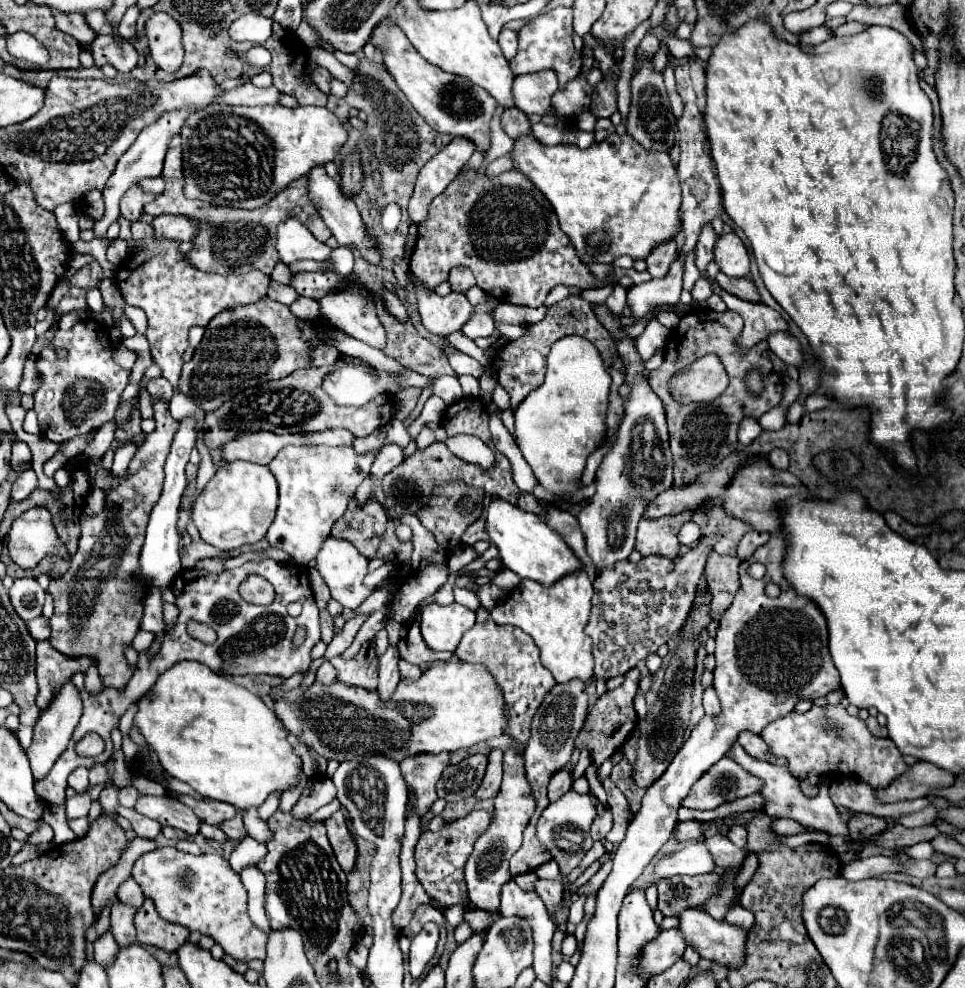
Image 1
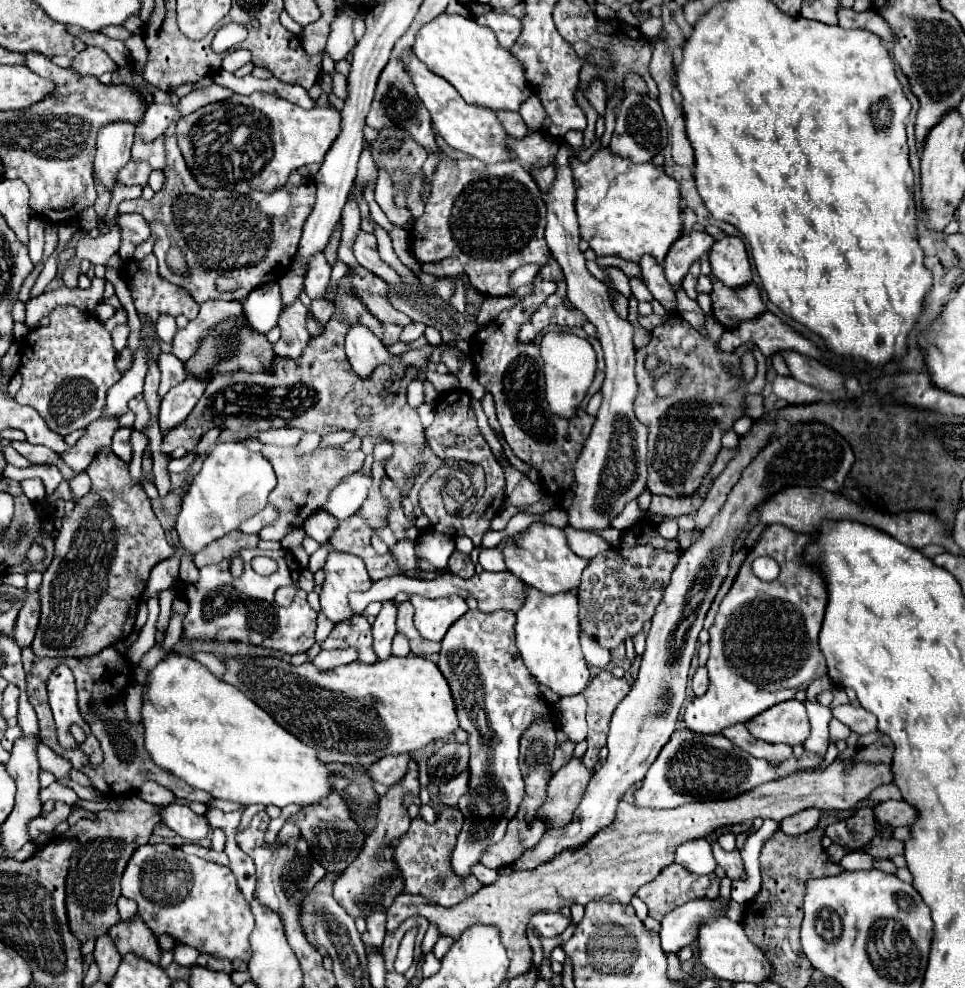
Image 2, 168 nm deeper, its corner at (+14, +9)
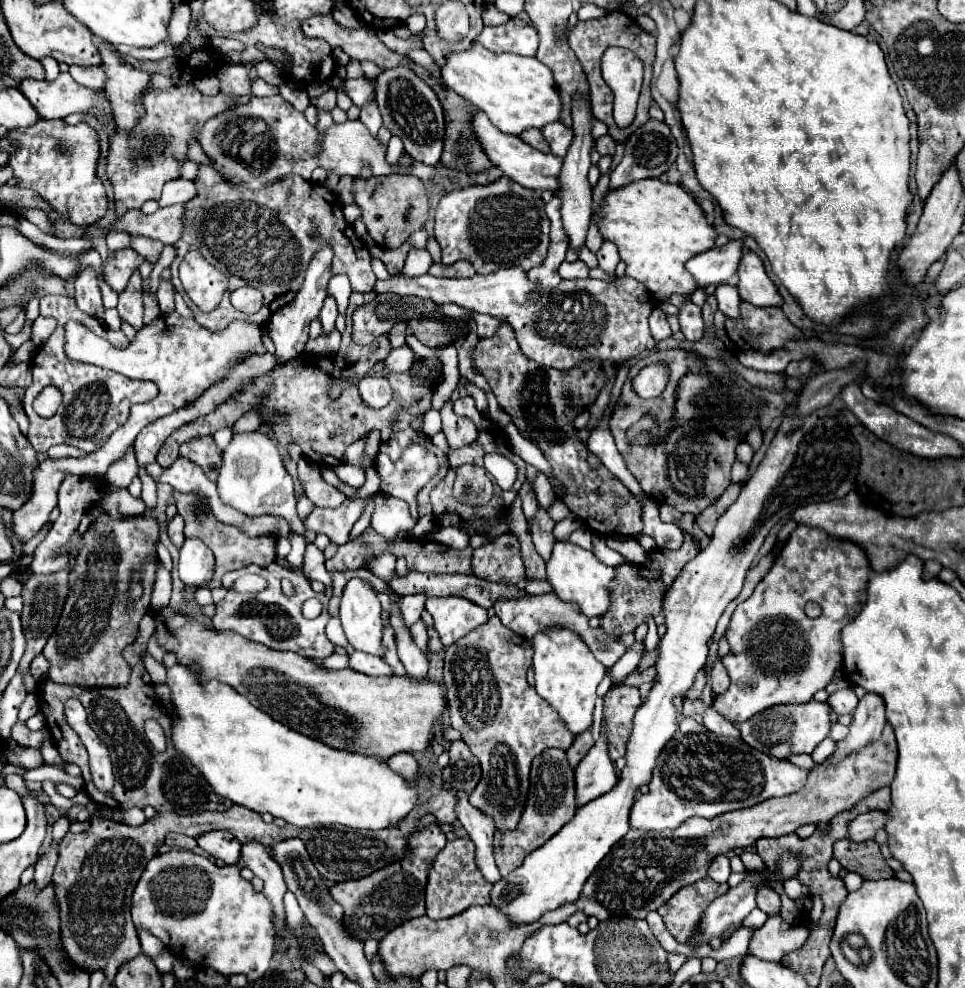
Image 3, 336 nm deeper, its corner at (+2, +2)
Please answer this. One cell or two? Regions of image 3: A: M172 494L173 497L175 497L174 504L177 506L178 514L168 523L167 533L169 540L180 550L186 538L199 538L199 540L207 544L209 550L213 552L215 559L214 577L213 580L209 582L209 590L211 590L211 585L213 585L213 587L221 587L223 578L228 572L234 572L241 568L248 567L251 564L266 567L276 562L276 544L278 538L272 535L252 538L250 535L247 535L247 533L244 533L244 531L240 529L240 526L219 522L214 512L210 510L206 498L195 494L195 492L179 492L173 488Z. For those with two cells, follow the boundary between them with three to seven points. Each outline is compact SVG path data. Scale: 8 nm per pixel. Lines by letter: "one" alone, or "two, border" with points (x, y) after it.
A: two, border (177, 514), (183, 519), (183, 534), (185, 538)

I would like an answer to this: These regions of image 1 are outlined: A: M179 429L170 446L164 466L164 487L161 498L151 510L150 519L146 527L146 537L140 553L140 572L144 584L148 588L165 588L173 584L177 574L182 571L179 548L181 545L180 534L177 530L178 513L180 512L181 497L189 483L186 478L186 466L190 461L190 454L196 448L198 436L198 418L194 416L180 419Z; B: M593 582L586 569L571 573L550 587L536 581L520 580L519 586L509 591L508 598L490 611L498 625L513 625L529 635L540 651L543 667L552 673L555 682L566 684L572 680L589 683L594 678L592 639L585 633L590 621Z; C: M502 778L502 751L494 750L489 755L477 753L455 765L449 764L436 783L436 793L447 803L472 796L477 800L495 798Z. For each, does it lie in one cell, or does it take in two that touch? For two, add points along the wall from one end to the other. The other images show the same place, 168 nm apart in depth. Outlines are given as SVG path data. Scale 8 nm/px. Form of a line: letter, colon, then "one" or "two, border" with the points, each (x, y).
A: one
B: one
C: two, border (488, 755), (482, 780), (474, 790), (474, 795)

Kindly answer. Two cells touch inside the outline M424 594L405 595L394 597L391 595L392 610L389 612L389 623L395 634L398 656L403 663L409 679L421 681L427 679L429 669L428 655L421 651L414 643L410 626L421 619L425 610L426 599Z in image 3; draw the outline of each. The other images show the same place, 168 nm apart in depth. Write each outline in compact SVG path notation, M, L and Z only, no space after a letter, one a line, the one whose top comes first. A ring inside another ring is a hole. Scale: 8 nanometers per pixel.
M424 594L400 596L399 609L401 610L402 622L406 626L412 626L418 619L421 619L427 598Z
M391 595L390 600L392 600L392 610L388 611L389 623L391 623L395 634L398 656L405 667L406 675L409 679L417 681L427 679L430 662L428 655L423 653L420 647L414 643L410 626L406 626L402 622L401 610L399 609L400 597Z

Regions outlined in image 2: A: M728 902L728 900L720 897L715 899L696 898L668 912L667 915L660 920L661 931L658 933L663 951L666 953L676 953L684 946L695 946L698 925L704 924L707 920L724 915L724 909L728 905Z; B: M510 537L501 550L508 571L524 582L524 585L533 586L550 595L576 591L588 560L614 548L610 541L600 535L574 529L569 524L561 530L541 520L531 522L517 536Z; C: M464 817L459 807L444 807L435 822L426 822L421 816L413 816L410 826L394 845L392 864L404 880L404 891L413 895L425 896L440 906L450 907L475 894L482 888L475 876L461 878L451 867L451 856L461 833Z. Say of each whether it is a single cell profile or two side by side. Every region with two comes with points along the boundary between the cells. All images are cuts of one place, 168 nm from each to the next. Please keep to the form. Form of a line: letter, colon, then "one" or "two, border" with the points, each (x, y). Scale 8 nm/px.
A: one
B: two, border (562, 529), (568, 547), (576, 555), (587, 560)
C: one

